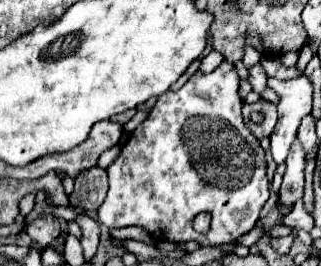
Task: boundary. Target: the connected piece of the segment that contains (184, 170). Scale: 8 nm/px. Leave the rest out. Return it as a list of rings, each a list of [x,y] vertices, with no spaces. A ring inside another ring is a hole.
[[[222,61],[222,65],[212,73],[196,71],[182,89],[168,91],[158,97],[154,109],[134,129],[128,143],[122,147],[118,159],[106,169],[110,189],[104,203],[96,211],[98,223],[106,225],[108,229],[138,225],[156,241],[180,243],[194,239],[202,247],[232,243],[236,237],[248,233],[256,225],[260,209],[268,199],[270,183],[266,179],[264,149],[242,119],[242,99],[238,95],[238,87],[240,77],[236,67]],[[202,211],[212,215],[210,231],[204,235],[192,229],[192,219]]]

